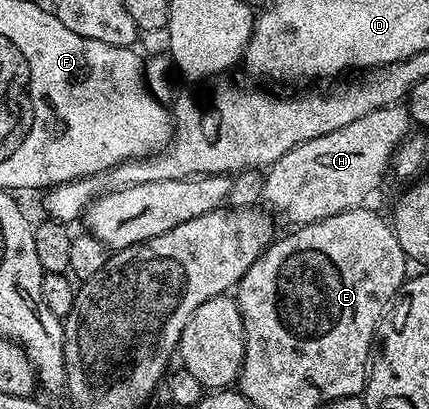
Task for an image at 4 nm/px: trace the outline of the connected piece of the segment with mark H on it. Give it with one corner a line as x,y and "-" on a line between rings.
397,104
362,116
362,120
354,120
346,124
346,128
338,128
338,132
330,132
326,136
318,136
314,140
306,140
298,144
298,148
290,148
273,165
267,167
264,174
263,201
268,202
267,209
281,214
293,227
305,226
318,220
326,220
326,216
334,216
338,212
355,210
363,207
364,202
380,186
384,173
389,173
393,165
400,143
409,137
410,119
407,105

